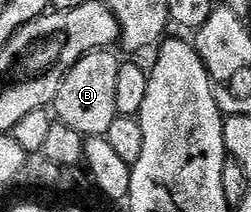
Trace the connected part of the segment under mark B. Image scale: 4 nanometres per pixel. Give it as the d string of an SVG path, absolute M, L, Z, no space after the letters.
M99 50L81 56L72 67L66 70L58 85L58 93L52 101L52 112L64 126L72 126L84 138L105 137L108 126L118 117L116 110L116 74L120 63L113 51Z

